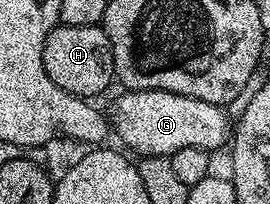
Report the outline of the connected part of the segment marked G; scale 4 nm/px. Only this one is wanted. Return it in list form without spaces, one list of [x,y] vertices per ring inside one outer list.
[[[126,90],[114,106],[112,130],[118,133],[127,151],[135,150],[135,155],[169,158],[171,154],[180,152],[180,148],[217,152],[222,145],[225,147],[232,134],[232,118],[223,107],[192,96],[163,90]]]

